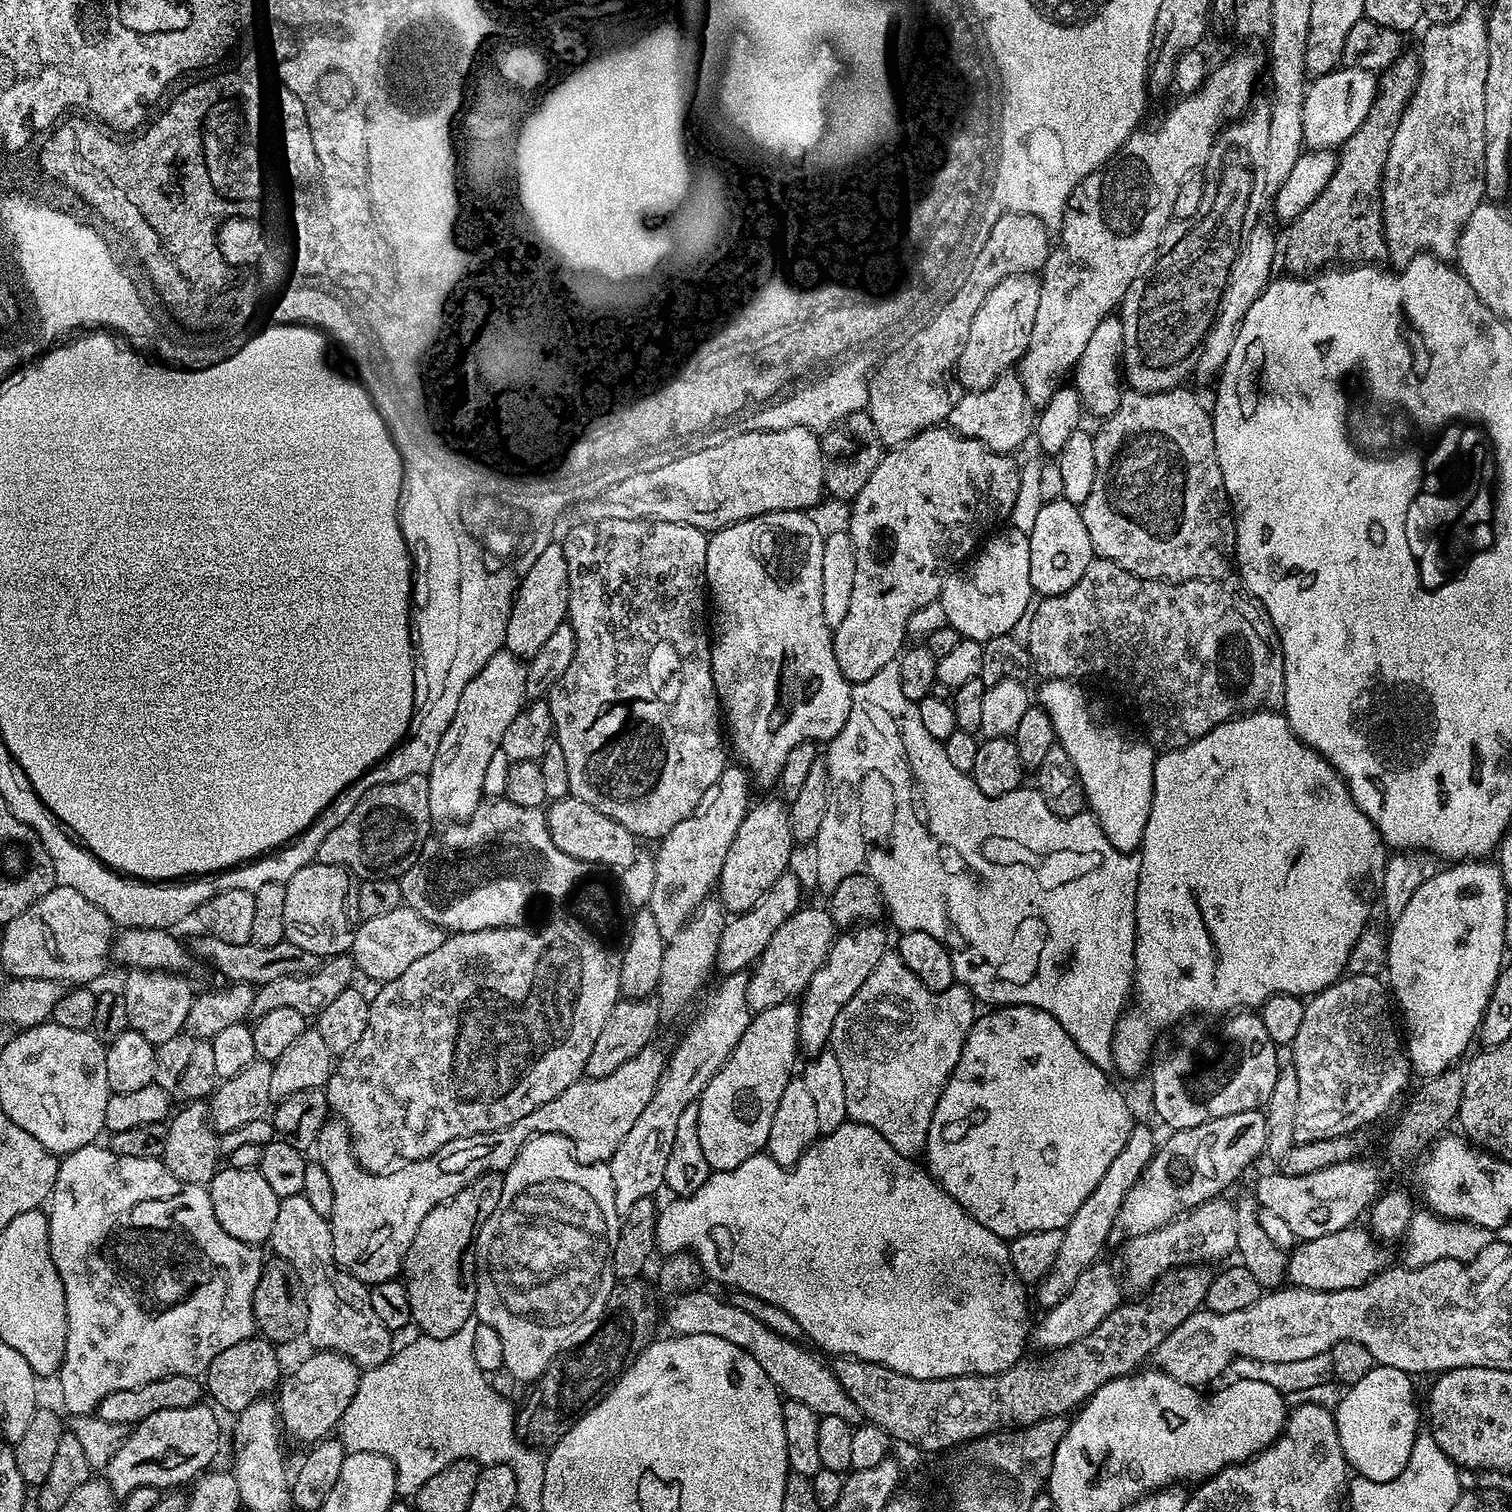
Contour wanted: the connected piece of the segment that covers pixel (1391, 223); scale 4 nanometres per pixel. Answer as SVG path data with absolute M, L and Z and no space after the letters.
M1476 2L1469 3L1467 8L1454 22L1449 24L1429 23L1423 29L1424 45L1418 51L1420 61L1420 74L1416 79L1416 87L1412 90L1412 96L1408 99L1408 105L1400 116L1398 126L1394 130L1394 136L1390 138L1390 146L1384 162L1384 172L1380 175L1380 223L1384 228L1384 237L1388 247L1388 260L1393 265L1403 266L1421 254L1437 256L1440 260L1451 261L1456 255L1456 243L1465 222L1474 214L1474 210L1485 199L1484 191L1484 135L1486 134L1486 12L1479 8Z

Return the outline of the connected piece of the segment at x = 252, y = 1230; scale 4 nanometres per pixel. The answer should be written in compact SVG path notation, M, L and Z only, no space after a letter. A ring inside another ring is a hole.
M231 1166L221 1167L206 1187L214 1206L214 1218L218 1218L218 1226L222 1226L230 1238L260 1246L263 1240L265 1243L271 1237L281 1199L274 1194L274 1190L270 1190L259 1168L238 1170Z

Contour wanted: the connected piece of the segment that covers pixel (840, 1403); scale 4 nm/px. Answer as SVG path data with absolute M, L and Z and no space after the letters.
M704 1291L682 1292L671 1301L668 1324L673 1333L682 1336L714 1334L714 1338L726 1338L726 1342L734 1342L734 1346L746 1350L746 1354L750 1354L750 1358L754 1358L754 1362L766 1370L766 1378L774 1382L781 1397L794 1402L806 1402L806 1406L810 1406L810 1410L814 1410L819 1417L842 1418L853 1426L861 1423L860 1410L854 1398L850 1398L850 1394L846 1394L846 1390L842 1390L836 1381L831 1363L823 1364L811 1347L803 1348L803 1343L774 1334L774 1330L762 1326L762 1322L758 1322L758 1318L753 1315L746 1314L746 1310L734 1306L727 1299L719 1300L712 1292Z

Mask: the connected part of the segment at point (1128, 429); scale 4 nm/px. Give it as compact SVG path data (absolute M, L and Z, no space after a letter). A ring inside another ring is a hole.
M1183 386L1171 388L1169 392L1134 392L1121 395L1120 405L1103 421L1104 424L1094 436L1094 487L1090 498L1079 505L1082 522L1086 522L1086 534L1090 534L1092 551L1099 559L1112 560L1122 570L1143 580L1166 580L1180 584L1183 580L1219 580L1229 575L1236 554L1236 521L1231 504L1228 503L1228 491L1222 478L1222 466L1218 466L1218 454L1214 442L1214 430L1209 409L1192 392Z

